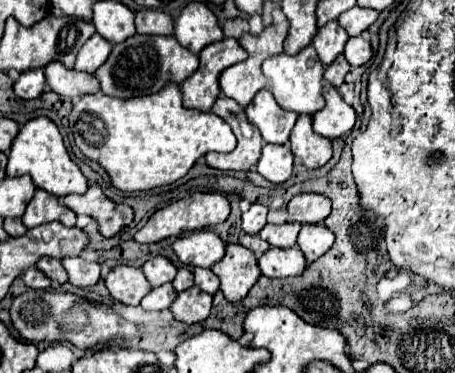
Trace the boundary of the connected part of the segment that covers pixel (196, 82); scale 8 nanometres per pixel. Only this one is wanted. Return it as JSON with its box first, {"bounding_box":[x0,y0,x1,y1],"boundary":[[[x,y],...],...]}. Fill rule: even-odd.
{"bounding_box":[184,39,246,111],"boundary":[[[220,39],[218,43],[212,43],[202,49],[200,53],[200,67],[194,71],[184,83],[184,107],[198,109],[198,111],[210,111],[214,101],[220,95],[218,77],[224,69],[230,65],[236,65],[246,59],[246,51],[240,47],[236,39]]]}

